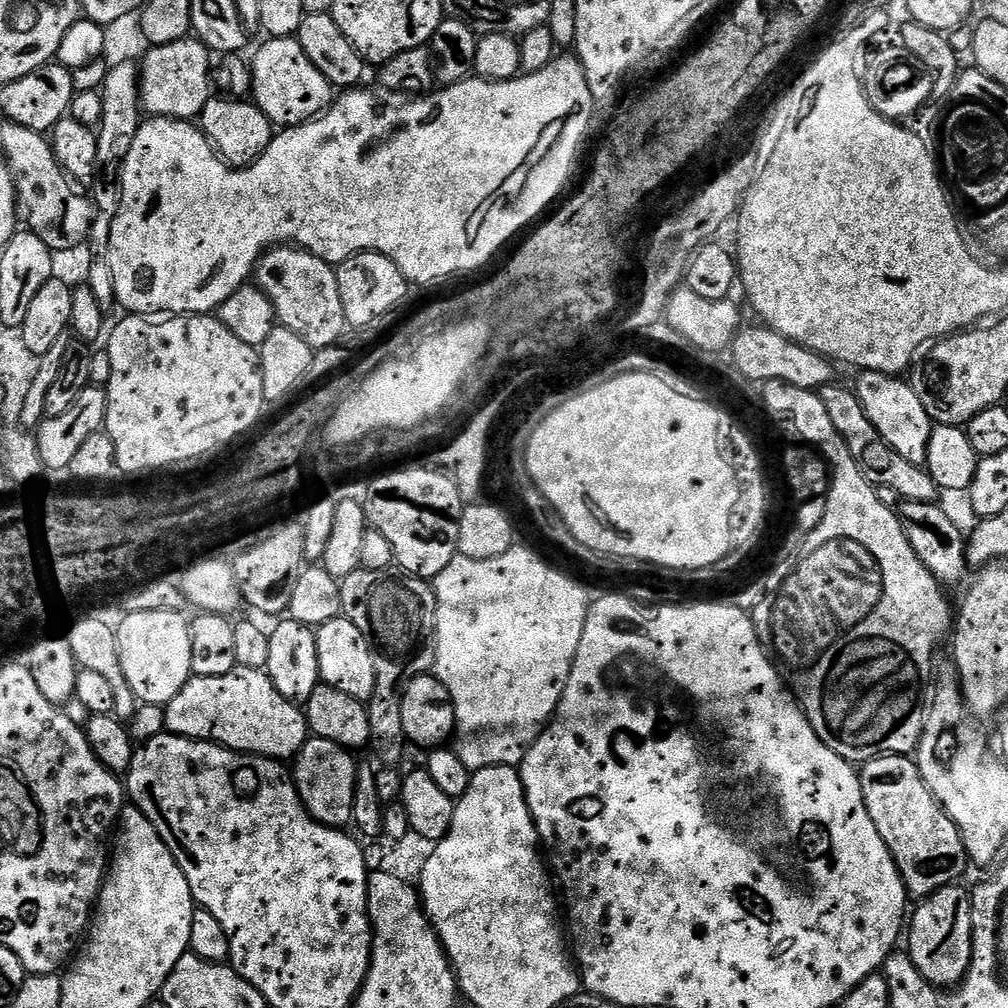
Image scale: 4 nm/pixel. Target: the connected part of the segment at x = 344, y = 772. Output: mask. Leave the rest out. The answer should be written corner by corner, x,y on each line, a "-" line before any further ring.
309,738
294,757
296,763
294,779
300,800
306,806
308,813
327,828
343,829
353,823
352,811
356,797
358,760
352,756
355,755
349,749
334,742

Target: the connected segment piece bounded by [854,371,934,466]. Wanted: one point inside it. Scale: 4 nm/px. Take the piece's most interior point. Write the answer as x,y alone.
891,404

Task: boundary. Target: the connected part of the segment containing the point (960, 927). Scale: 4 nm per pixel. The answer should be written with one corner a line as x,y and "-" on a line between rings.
959,883
947,884
927,900
919,901
915,905
916,913
914,908
906,928
906,951
914,966
922,978
941,990
959,984
972,961
972,898
969,889
960,887

